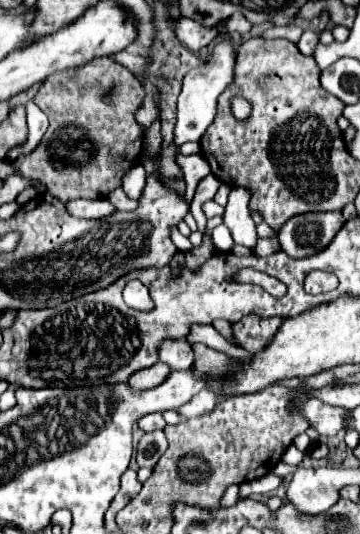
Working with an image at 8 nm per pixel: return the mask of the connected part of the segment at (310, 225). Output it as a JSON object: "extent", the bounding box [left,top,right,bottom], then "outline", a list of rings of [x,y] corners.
{"extent":[278,212,344,258],"outline":[[[306,212],[284,222],[278,242],[288,256],[304,258],[322,250],[342,226],[344,218],[340,212]]]}

